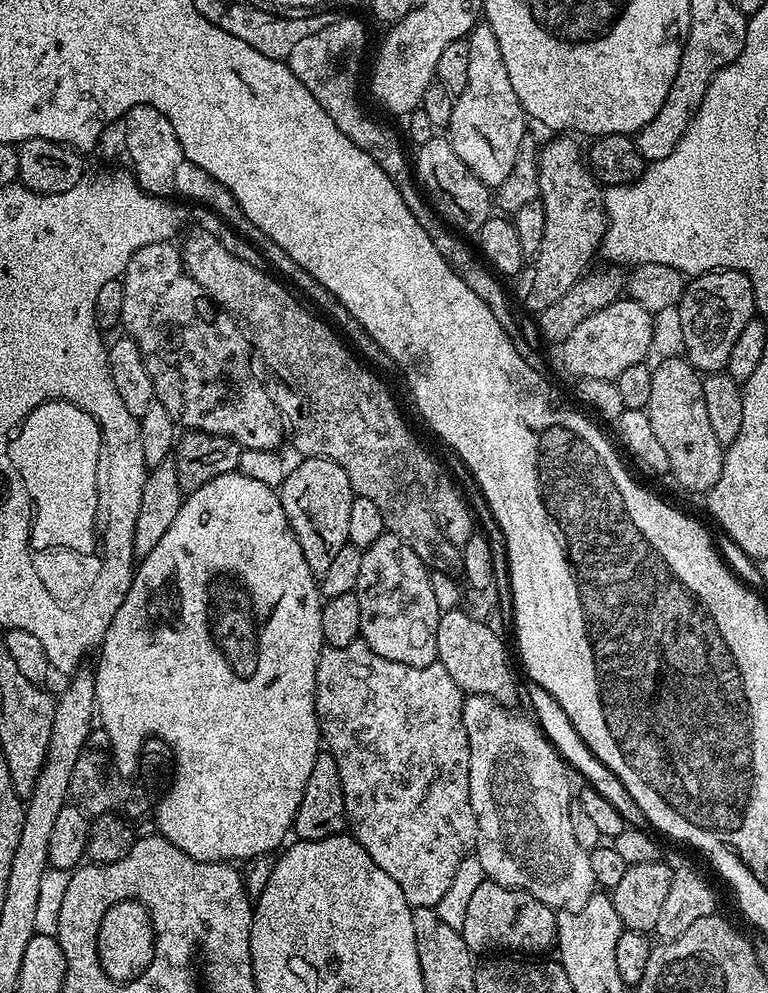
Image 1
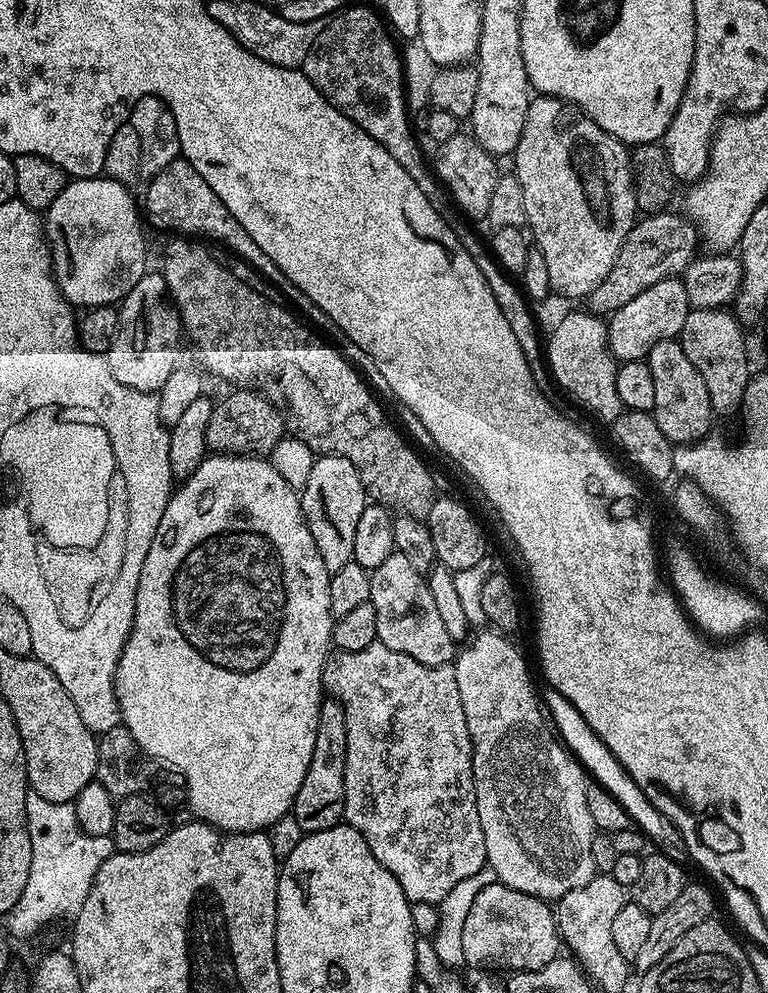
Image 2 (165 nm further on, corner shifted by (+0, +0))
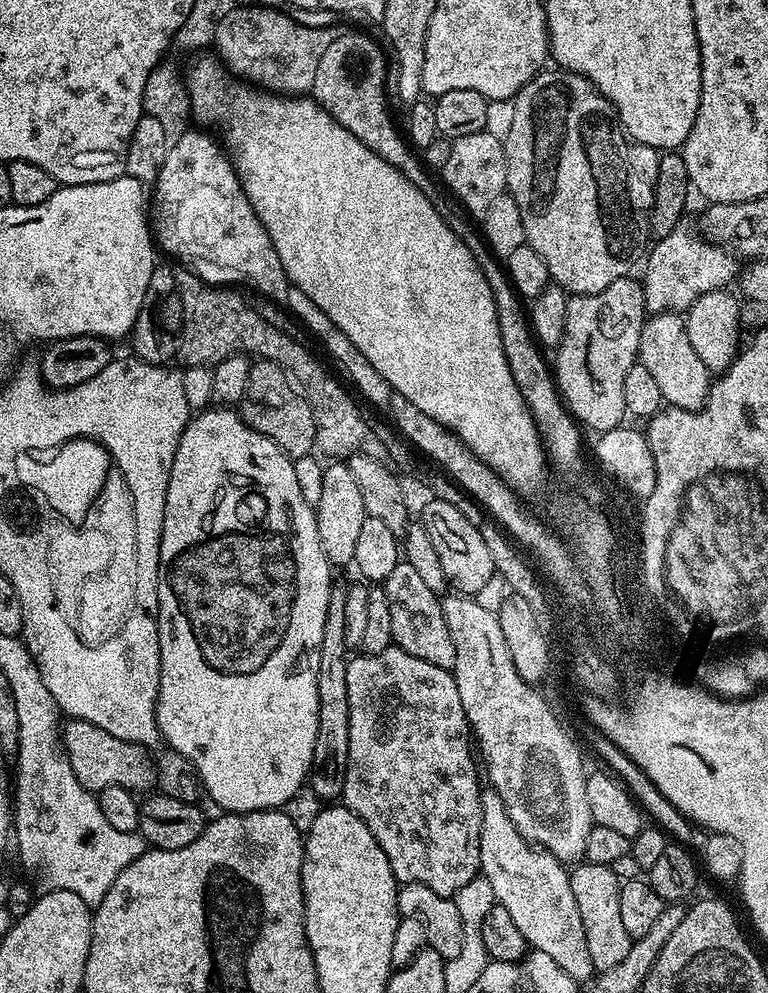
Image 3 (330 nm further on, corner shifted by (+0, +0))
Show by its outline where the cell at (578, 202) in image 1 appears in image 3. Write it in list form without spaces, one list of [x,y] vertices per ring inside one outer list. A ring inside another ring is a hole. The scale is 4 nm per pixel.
[[[563,70],[548,71],[541,71],[521,92],[516,93],[514,103],[511,105],[511,107],[513,106],[512,121],[508,124],[508,136],[503,137],[506,174],[508,175],[506,192],[507,195],[514,198],[514,202],[518,202],[518,206],[522,210],[524,239],[540,255],[542,262],[546,262],[546,270],[551,283],[560,285],[569,294],[585,296],[586,294],[594,294],[598,290],[610,286],[610,282],[629,275],[633,271],[631,269],[632,263],[635,262],[640,247],[644,243],[646,243],[645,245],[649,243],[648,211],[651,210],[654,202],[654,190],[656,189],[661,153],[655,148],[638,144],[635,140],[629,138],[616,119],[616,109],[584,76],[579,76],[577,72]]]

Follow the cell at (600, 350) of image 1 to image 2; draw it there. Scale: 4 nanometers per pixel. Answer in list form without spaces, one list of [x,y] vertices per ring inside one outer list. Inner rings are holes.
[[[673,278],[654,282],[650,290],[642,290],[642,294],[626,302],[622,310],[611,313],[607,321],[608,350],[620,362],[645,359],[648,351],[658,342],[679,337],[689,311],[690,305],[686,298],[683,279]]]

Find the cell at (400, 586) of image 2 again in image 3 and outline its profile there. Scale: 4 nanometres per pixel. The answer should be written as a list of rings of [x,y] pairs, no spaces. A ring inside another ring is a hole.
[[[403,562],[396,564],[394,570],[390,570],[388,577],[383,580],[382,587],[386,602],[390,602],[393,645],[406,650],[406,654],[414,654],[414,658],[422,658],[422,662],[430,662],[434,666],[449,670],[455,669],[454,642],[450,638],[450,630],[442,614],[441,597],[434,590],[427,588],[423,578],[418,575],[418,570]]]

